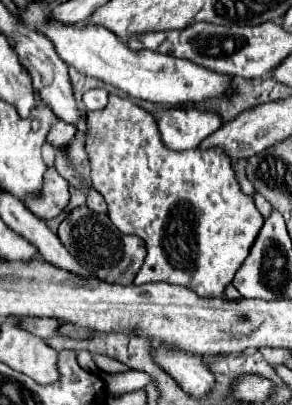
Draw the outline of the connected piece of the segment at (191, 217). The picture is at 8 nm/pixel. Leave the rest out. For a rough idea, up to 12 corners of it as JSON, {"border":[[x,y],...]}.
{"border":[[120,95],[92,187],[146,243],[136,285],[224,295],[262,215],[220,147],[172,151]]}

